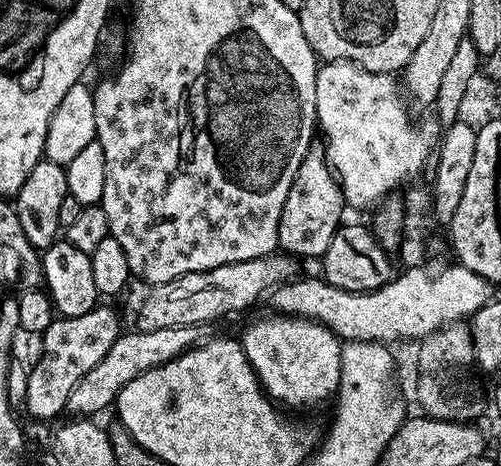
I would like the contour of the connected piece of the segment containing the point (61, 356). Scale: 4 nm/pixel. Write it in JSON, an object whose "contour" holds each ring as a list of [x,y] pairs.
{"contour":[[[99,305],[92,308],[84,317],[55,317],[52,325],[41,336],[43,352],[39,363],[31,369],[28,377],[25,414],[34,419],[54,419],[66,411],[68,393],[76,389],[76,381],[84,377],[104,358],[104,353],[112,349],[118,340],[118,315],[110,307]]]}

